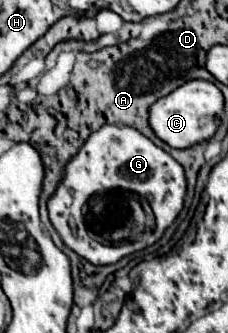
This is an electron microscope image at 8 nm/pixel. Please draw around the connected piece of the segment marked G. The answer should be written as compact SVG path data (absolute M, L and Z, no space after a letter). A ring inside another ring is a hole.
M103 124L99 130L89 134L89 138L77 150L77 154L65 164L65 174L47 202L47 210L51 224L59 232L63 244L81 258L89 260L91 264L101 266L101 264L113 264L123 256L143 250L145 246L157 242L163 236L165 228L181 212L185 190L187 190L187 180L183 166L177 160L173 160L163 148L155 146L149 138L145 138L141 132L137 132L131 126ZM101 188L133 188L133 192L141 192L141 196L149 200L149 206L157 216L157 228L149 236L145 236L145 240L121 244L97 244L97 240L89 236L85 220L81 220L81 208L85 200L89 200L93 192L101 192Z

